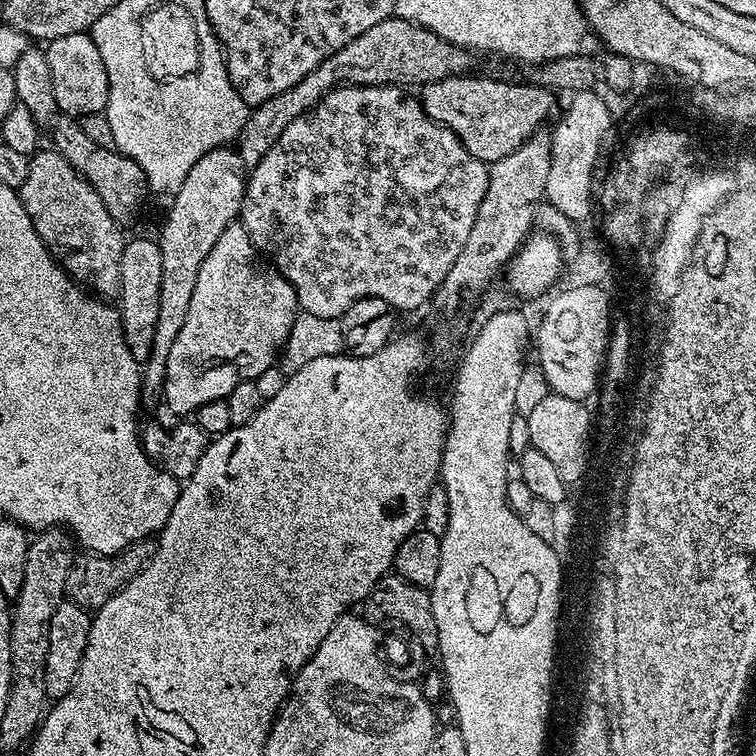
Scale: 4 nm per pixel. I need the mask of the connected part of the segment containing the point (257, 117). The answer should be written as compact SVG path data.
M389 18L378 22L378 26L370 26L366 34L354 38L354 42L350 42L331 59L320 64L298 86L255 105L244 118L244 125L238 137L238 158L246 158L243 165L245 169L250 170L258 166L266 150L270 150L270 146L274 146L278 138L282 138L282 130L286 130L286 126L294 122L294 118L311 111L325 93L331 91L337 82L343 81L340 80L343 76L349 75L349 79L360 79L366 84L423 86L444 80L447 76L461 75L468 64L468 56L464 52L467 51L461 45L444 40L431 29L411 20Z

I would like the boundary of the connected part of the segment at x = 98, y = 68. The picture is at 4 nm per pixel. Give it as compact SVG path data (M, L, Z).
M88 32L66 34L51 41L46 51L57 109L77 118L103 113L108 106L108 75L102 54L98 54L98 46L94 46L91 35Z

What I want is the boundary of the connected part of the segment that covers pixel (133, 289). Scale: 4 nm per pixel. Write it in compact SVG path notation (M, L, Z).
M129 239L122 250L120 263L120 291L118 293L118 311L124 327L126 346L130 346L130 354L141 362L151 358L154 346L154 334L158 326L158 304L160 287L162 286L162 254L160 245L155 239Z

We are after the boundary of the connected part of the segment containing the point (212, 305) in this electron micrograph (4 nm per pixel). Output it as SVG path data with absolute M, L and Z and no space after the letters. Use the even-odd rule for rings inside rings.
M243 223L228 224L222 234L218 234L214 250L206 254L198 270L198 282L194 282L194 294L190 294L190 308L186 310L182 330L178 330L174 346L170 346L162 389L169 410L177 412L177 417L187 417L206 402L225 399L238 382L257 380L262 370L277 363L297 315L296 290L291 281L279 268L258 255Z

